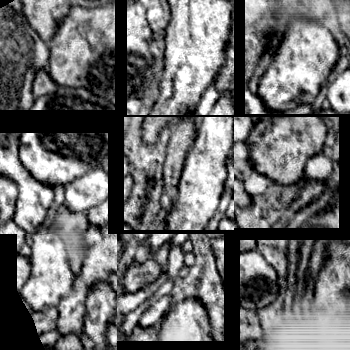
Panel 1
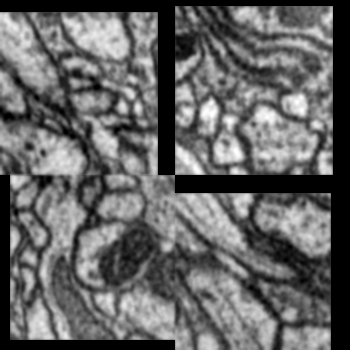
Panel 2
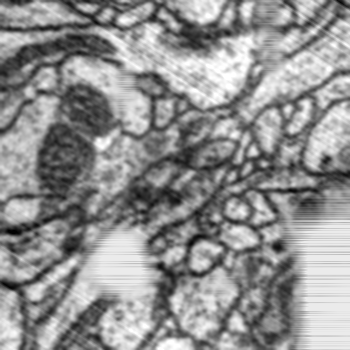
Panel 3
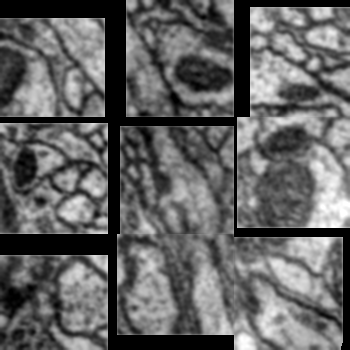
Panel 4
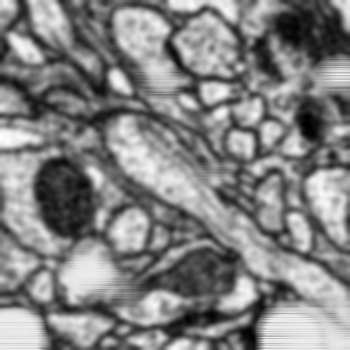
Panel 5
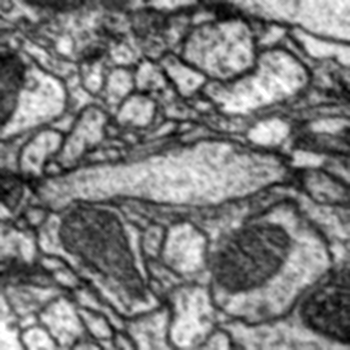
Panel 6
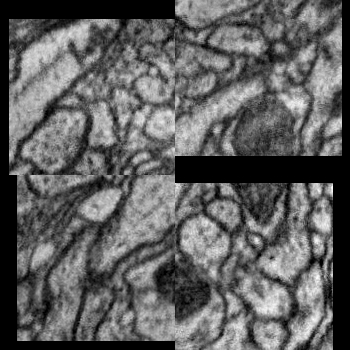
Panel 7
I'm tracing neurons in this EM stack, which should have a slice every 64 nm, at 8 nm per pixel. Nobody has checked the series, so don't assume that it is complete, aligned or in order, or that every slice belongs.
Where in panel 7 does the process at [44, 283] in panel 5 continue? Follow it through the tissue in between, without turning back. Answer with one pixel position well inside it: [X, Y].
[270, 335]

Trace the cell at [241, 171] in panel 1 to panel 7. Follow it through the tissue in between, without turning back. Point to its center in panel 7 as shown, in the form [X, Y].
[103, 131]

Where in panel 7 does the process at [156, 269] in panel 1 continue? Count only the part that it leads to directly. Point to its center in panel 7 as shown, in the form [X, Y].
[179, 58]

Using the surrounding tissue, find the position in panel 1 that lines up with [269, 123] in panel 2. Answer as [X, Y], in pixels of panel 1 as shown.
[290, 165]

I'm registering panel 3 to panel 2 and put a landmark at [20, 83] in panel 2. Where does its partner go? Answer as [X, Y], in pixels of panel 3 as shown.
[293, 51]

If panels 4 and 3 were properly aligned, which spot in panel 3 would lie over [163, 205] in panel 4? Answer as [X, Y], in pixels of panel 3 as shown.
[179, 200]

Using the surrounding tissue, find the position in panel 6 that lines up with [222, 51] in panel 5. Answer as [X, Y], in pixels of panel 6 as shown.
[207, 46]

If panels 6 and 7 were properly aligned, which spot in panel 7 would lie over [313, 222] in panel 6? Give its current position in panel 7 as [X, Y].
[133, 300]

